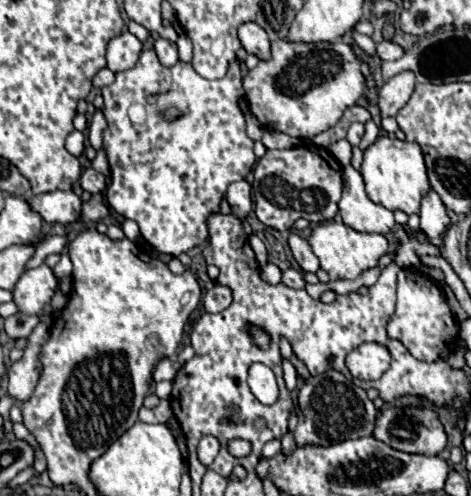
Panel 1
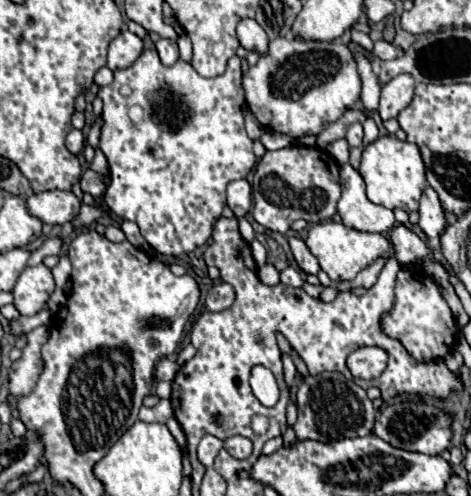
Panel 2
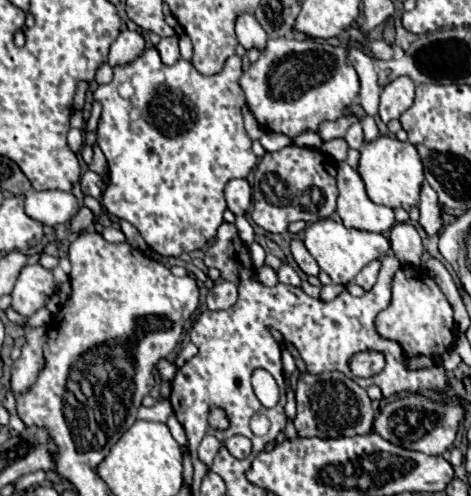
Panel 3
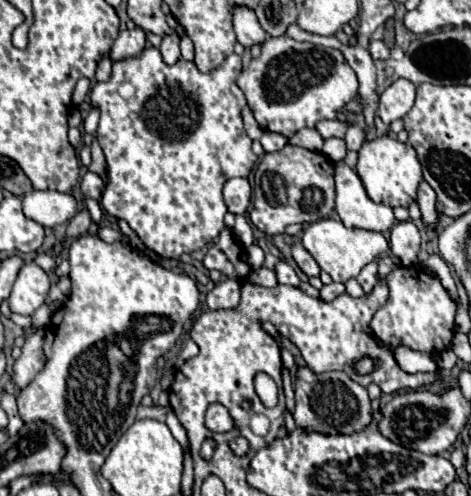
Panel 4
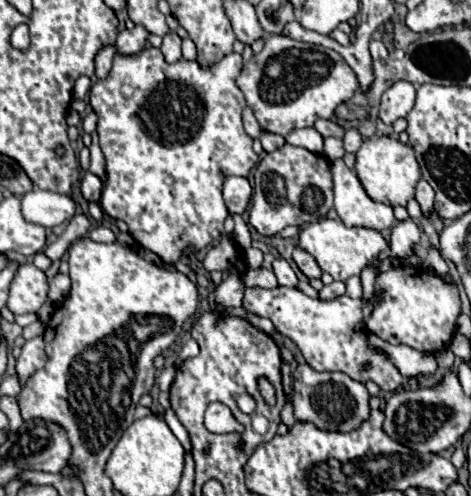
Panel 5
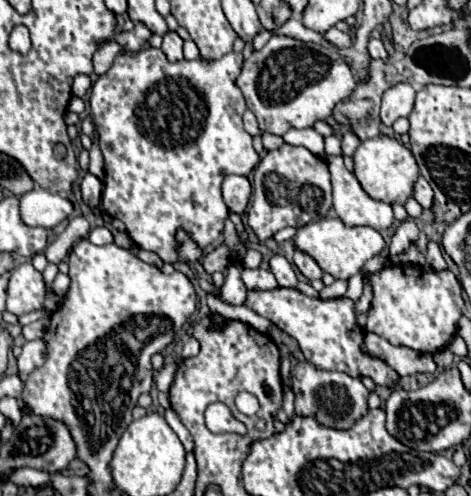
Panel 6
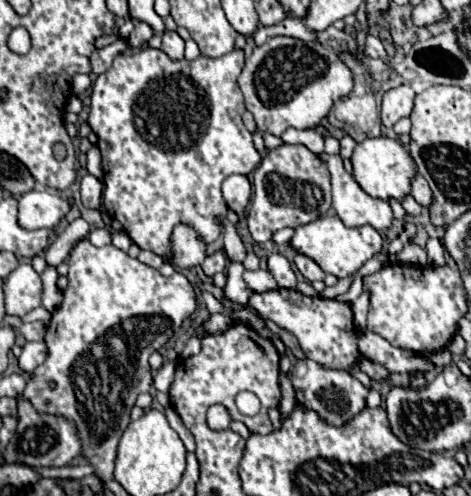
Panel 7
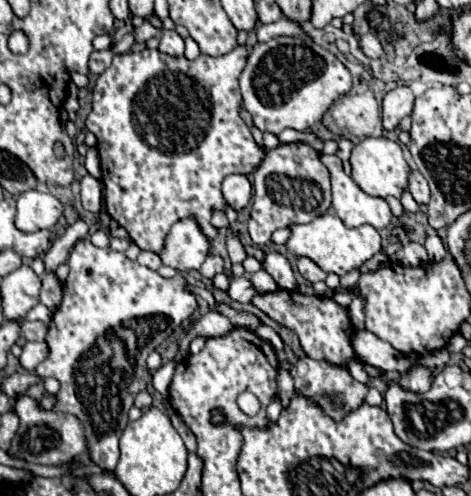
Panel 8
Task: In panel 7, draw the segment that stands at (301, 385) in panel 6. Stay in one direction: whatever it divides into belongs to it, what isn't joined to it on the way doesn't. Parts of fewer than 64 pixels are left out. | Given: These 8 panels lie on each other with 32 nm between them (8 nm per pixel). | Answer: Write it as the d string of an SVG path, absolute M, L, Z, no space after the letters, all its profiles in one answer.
M304 360L306 372L298 380L296 386L296 402L304 404L304 408L312 408L314 412L320 412L322 420L328 420L328 424L346 424L356 416L356 412L362 412L366 408L366 396L368 388L362 386L354 376L342 370L326 370L320 364L312 360Z

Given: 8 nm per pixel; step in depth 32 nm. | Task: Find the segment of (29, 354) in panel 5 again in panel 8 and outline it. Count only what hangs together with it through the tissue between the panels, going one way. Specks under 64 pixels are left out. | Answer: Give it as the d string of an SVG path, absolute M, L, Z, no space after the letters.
M26 342L20 354L20 364L24 370L34 370L48 356L46 342Z

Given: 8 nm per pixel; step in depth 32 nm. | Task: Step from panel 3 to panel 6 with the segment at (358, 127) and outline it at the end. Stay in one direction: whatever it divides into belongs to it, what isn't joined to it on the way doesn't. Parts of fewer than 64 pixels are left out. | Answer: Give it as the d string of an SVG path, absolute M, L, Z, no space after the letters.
M346 132L342 136L342 150L344 150L346 156L352 156L358 146L360 146L360 138L354 132Z

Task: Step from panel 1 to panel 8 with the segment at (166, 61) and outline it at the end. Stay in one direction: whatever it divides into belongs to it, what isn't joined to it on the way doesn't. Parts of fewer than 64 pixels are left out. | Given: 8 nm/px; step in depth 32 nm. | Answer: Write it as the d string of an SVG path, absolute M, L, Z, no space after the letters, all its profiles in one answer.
M162 30L160 32L160 52L168 56L184 56L184 40L178 36L176 30Z

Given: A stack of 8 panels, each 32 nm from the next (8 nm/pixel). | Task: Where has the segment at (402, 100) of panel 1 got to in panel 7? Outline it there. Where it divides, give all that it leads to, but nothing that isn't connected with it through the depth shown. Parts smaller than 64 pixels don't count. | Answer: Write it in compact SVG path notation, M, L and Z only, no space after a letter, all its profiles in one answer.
M408 84L388 90L382 98L382 124L392 128L402 116L410 116L414 106L414 90Z

